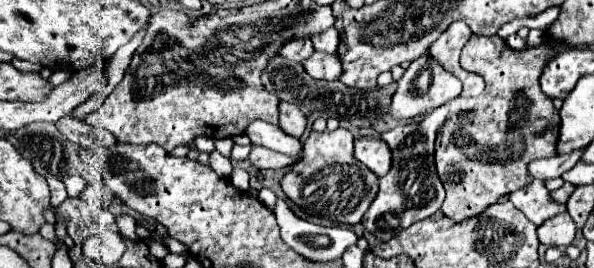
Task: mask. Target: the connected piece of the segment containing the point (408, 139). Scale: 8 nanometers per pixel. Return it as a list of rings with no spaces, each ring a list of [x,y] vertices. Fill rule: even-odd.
[[[441,106],[421,120],[407,120],[381,136],[393,152],[393,166],[389,174],[381,178],[379,194],[361,222],[365,230],[369,230],[377,240],[387,242],[401,230],[409,228],[419,220],[433,216],[441,208],[445,200],[445,188],[435,170],[433,144],[435,144],[435,134],[439,126],[445,122],[445,118],[447,118],[447,106]]]

